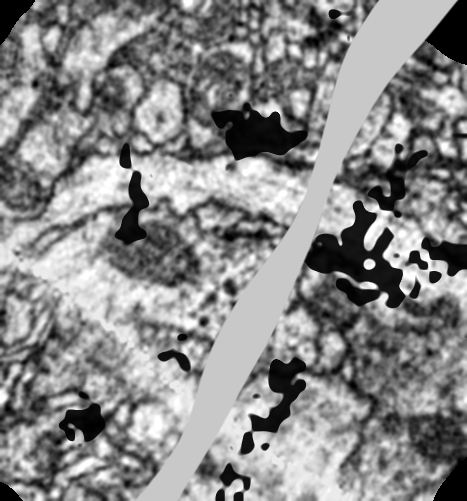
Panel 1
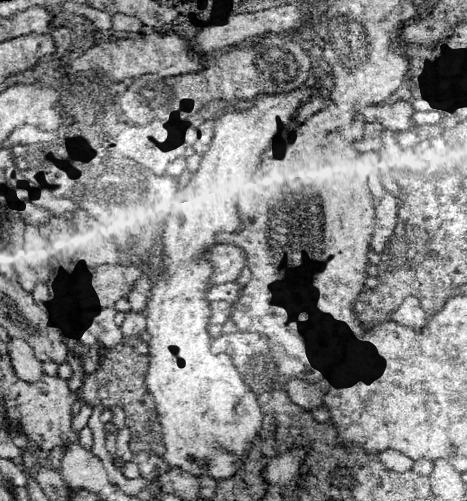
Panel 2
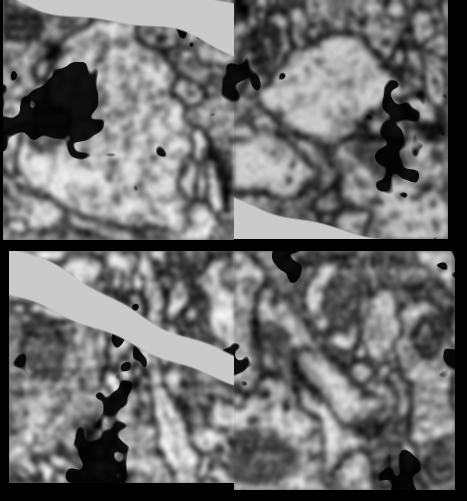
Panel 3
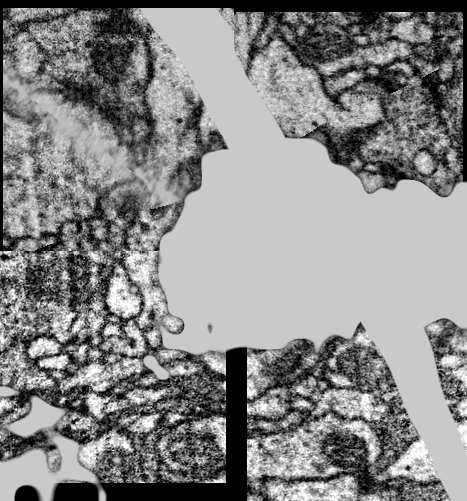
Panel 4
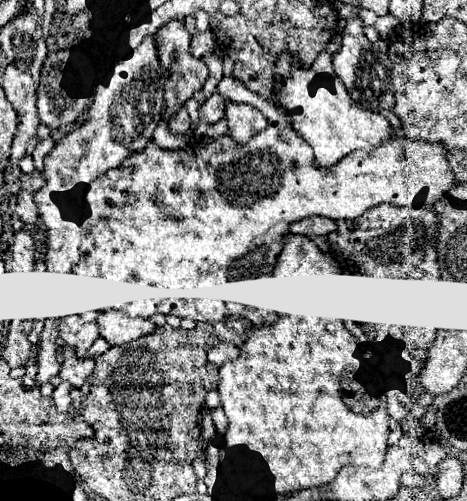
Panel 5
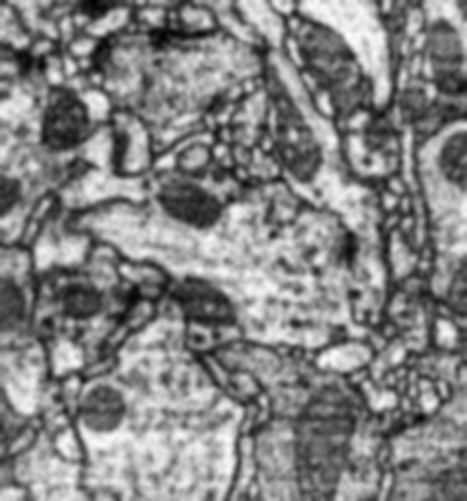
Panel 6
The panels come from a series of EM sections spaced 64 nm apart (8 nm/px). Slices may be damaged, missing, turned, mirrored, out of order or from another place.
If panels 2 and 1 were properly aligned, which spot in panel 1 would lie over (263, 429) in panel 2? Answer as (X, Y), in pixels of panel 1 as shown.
(388, 335)

